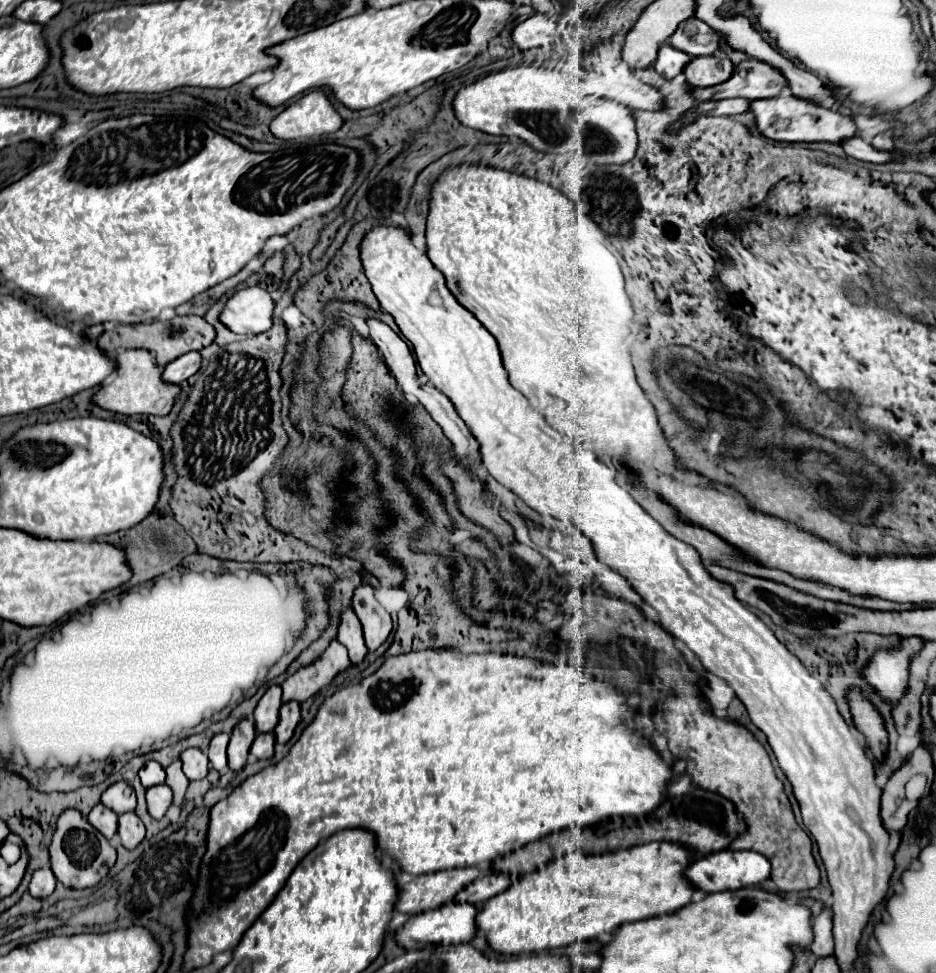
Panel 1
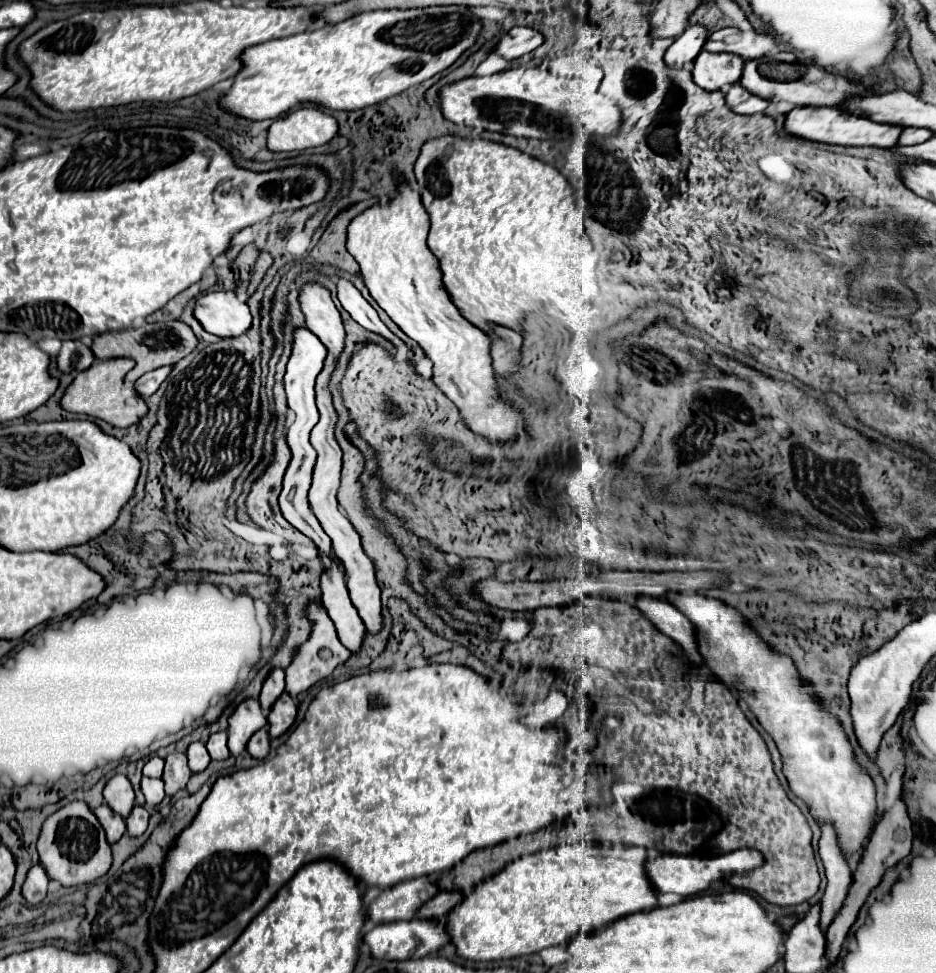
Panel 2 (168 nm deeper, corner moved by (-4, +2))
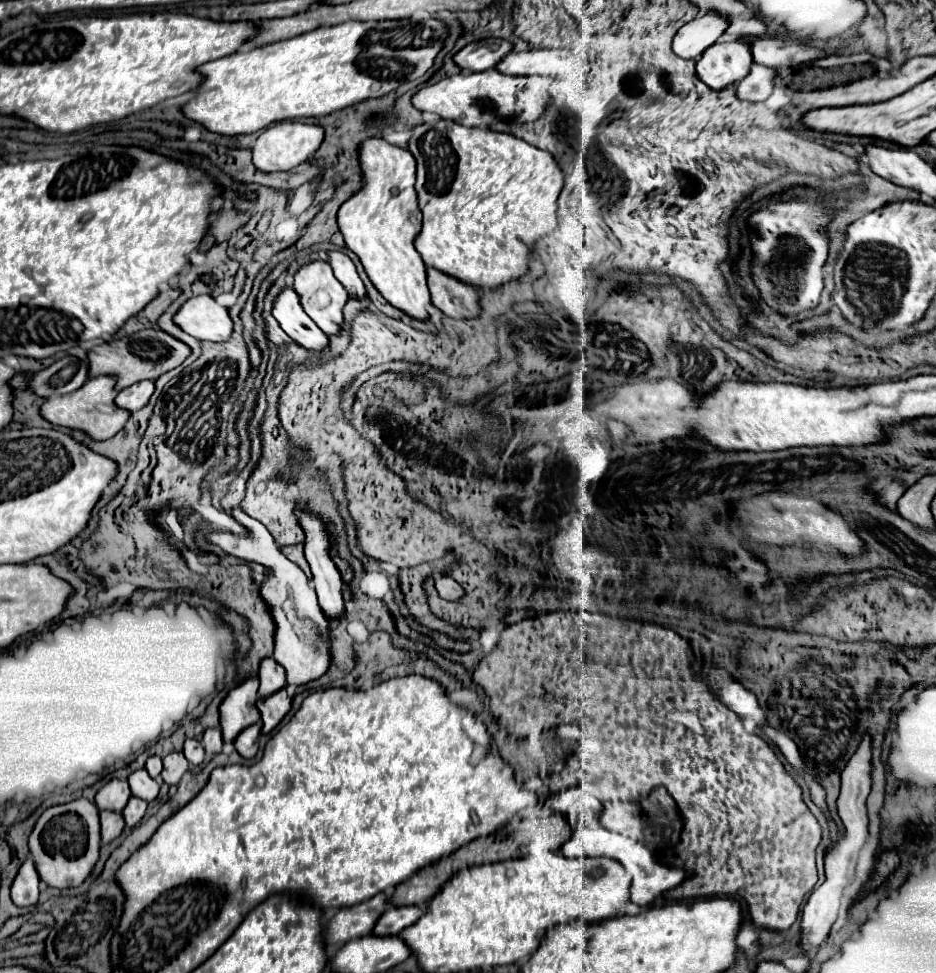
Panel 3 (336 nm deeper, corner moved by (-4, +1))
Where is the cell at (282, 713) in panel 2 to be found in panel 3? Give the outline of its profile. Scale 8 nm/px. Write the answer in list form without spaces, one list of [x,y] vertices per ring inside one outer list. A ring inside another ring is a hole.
[[[279,689],[277,693],[259,699],[257,701],[257,709],[261,713],[261,721],[263,721],[263,733],[269,733],[271,729],[275,729],[279,725],[279,721],[289,713],[291,709],[291,699],[287,695],[285,689]]]

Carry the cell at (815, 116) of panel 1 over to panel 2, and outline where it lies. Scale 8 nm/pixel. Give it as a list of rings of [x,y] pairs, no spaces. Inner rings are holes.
[[[797,106],[791,112],[787,112],[785,118],[785,132],[791,136],[799,136],[813,142],[823,144],[841,144],[841,146],[877,146],[877,148],[891,148],[897,144],[897,138],[901,134],[899,126],[891,124],[877,124],[863,116],[849,114],[841,108],[829,108],[829,106]]]

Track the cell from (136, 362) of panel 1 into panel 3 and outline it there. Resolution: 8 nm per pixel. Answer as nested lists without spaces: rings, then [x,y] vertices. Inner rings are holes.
[[[103,375],[103,377],[89,379],[81,389],[73,391],[71,395],[47,399],[41,405],[41,417],[47,419],[53,425],[59,425],[59,427],[67,427],[67,429],[75,429],[75,431],[85,431],[95,441],[111,439],[113,435],[117,435],[123,429],[123,425],[129,419],[129,413],[121,411],[113,403],[113,399],[115,399],[115,389],[113,387],[115,387],[115,379],[113,377]]]

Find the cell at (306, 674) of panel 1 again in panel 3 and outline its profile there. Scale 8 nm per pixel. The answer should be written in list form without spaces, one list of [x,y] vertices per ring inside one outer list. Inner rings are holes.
[[[233,507],[231,515],[241,527],[245,527],[247,535],[211,531],[205,535],[205,539],[211,545],[221,547],[225,555],[233,555],[245,563],[259,563],[267,567],[267,579],[261,583],[259,593],[261,593],[261,599],[265,599],[265,605],[269,607],[271,619],[275,623],[273,659],[285,669],[287,683],[293,687],[319,679],[327,671],[331,655],[329,655],[329,641],[325,639],[329,625],[317,603],[315,589],[309,585],[309,579],[305,577],[305,573],[281,553],[271,533],[257,519],[249,517],[241,507]]]

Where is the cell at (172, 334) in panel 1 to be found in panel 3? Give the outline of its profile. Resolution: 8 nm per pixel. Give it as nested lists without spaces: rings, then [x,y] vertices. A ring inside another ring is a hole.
[[[145,329],[139,331],[131,337],[119,339],[119,341],[109,341],[103,345],[97,345],[89,351],[89,377],[99,377],[99,375],[111,375],[115,377],[115,391],[121,391],[137,381],[151,379],[155,381],[163,373],[179,367],[185,359],[189,357],[189,347],[175,337],[163,333],[161,329]]]

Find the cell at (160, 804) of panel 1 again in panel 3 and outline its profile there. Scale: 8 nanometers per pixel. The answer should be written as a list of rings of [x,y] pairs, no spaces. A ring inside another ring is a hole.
[[[139,769],[139,771],[133,771],[129,777],[129,787],[131,787],[131,793],[139,799],[145,799],[145,801],[153,801],[159,793],[159,783],[155,779],[151,779],[147,775],[145,769]]]

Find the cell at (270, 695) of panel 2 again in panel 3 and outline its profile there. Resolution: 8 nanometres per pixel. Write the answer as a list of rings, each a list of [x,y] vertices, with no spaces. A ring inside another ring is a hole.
[[[263,659],[261,667],[259,667],[259,697],[267,697],[275,691],[279,691],[281,687],[285,687],[285,671],[279,663],[275,663],[273,659]]]

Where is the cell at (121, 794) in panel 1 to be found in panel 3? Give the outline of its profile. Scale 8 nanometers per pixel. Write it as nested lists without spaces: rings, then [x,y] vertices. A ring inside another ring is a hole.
[[[111,779],[105,787],[99,789],[95,803],[99,809],[109,809],[109,811],[123,811],[127,801],[131,797],[129,783],[123,779]]]

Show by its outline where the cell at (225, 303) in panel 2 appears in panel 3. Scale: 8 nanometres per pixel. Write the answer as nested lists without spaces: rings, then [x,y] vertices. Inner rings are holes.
[[[199,295],[185,301],[173,321],[199,341],[225,341],[233,331],[229,311],[211,295]]]

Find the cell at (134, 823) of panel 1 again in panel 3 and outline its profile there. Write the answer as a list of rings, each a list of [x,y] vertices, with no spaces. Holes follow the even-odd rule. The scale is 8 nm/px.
[[[131,797],[127,807],[123,809],[123,817],[125,817],[125,823],[127,823],[127,829],[135,827],[143,815],[145,815],[145,809],[147,809],[147,803],[143,799],[137,799],[137,797]]]

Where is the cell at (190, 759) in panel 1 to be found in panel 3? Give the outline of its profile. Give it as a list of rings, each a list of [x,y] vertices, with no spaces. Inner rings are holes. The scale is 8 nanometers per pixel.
[[[187,739],[185,741],[185,757],[191,765],[201,765],[205,757],[205,749],[197,739]]]

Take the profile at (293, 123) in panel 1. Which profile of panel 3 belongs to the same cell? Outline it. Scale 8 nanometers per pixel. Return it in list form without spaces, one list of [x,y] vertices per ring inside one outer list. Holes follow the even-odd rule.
[[[281,121],[271,127],[267,127],[255,141],[251,155],[253,155],[253,165],[263,171],[263,173],[273,173],[273,171],[289,171],[295,169],[297,165],[305,163],[321,145],[323,141],[323,131],[319,125],[309,125],[309,123],[299,123],[299,121]]]

